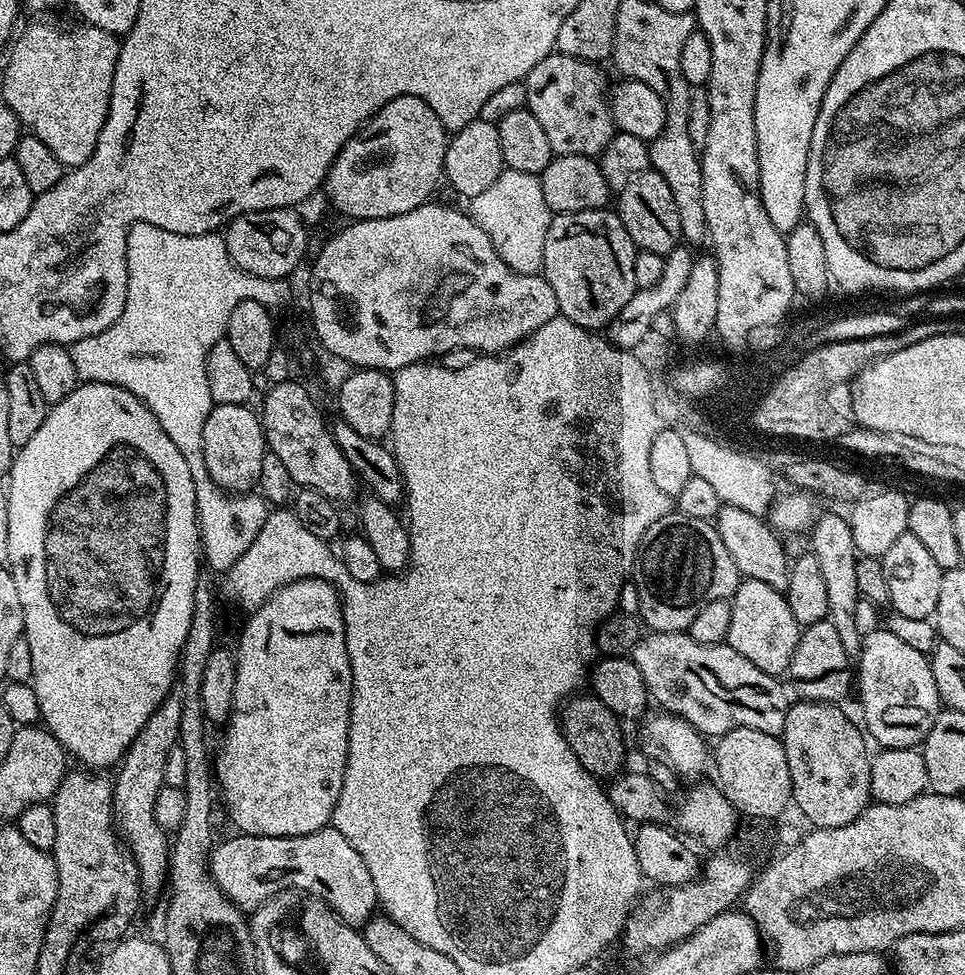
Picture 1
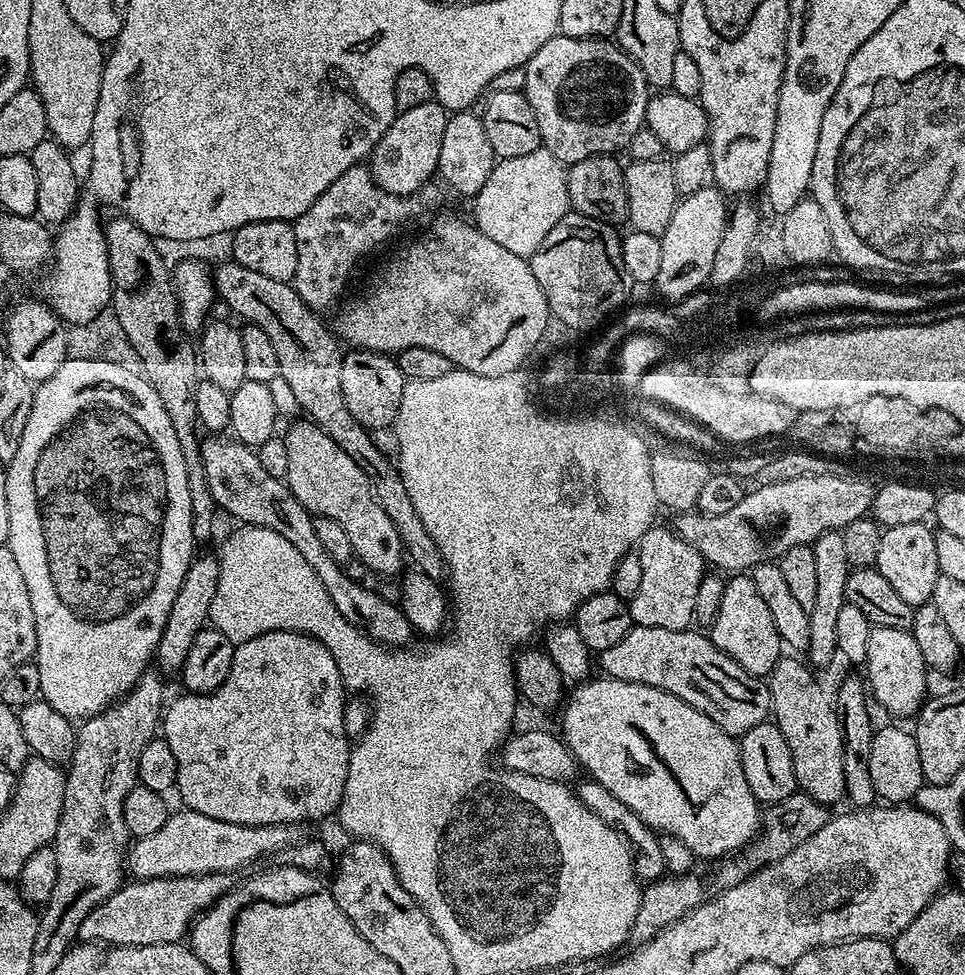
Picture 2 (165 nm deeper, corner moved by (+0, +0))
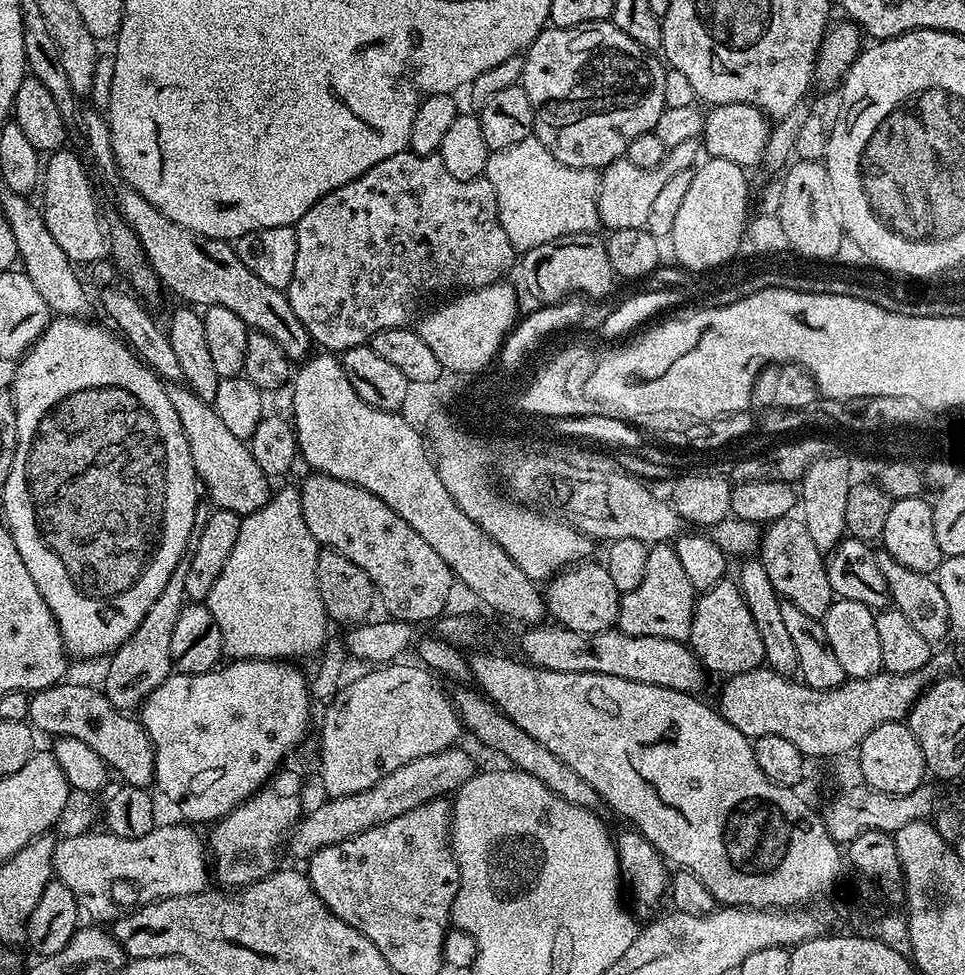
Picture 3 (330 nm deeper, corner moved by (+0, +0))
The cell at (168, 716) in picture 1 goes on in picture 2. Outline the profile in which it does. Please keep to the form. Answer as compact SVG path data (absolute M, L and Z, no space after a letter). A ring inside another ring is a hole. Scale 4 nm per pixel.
M197 555L186 570L186 578L182 578L182 587L174 598L174 606L170 606L170 618L166 618L166 626L162 630L162 638L156 647L155 665L164 674L179 673L186 662L186 654L190 654L190 646L194 646L194 638L209 623L210 605L214 602L214 594L218 590L218 574L220 562L215 555Z

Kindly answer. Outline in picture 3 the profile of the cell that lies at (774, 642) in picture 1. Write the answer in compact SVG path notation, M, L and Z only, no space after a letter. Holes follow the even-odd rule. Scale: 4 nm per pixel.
M735 579L720 580L708 592L697 595L687 643L709 673L721 672L724 678L749 672L764 664L762 637L758 634L758 626L754 626L750 606L746 606L746 598L742 598Z

